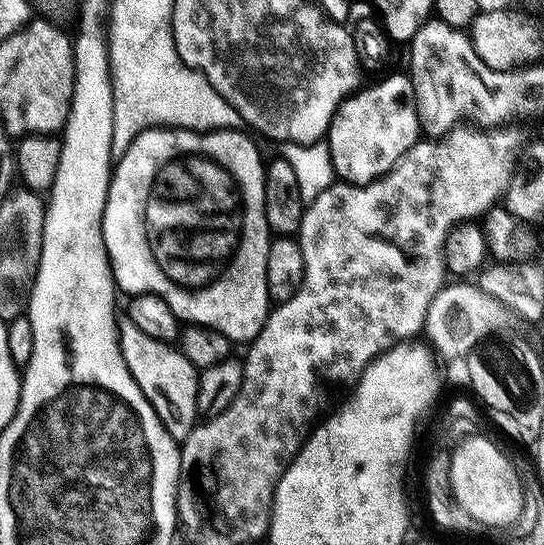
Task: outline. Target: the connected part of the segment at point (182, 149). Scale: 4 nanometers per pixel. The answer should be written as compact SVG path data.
M153 128L143 130L126 148L124 154L119 155L115 163L112 179L108 185L106 208L100 224L100 232L104 237L104 251L108 254L108 264L112 269L112 280L116 283L117 291L128 293L128 296L137 294L153 294L166 304L170 304L170 312L180 319L181 323L194 326L205 326L222 332L233 344L251 343L252 339L262 332L270 313L270 299L266 288L266 256L270 231L266 220L264 207L264 171L265 159L260 159L260 150L247 138L240 134L239 129L213 130L201 132L199 130L178 130L175 128Z

